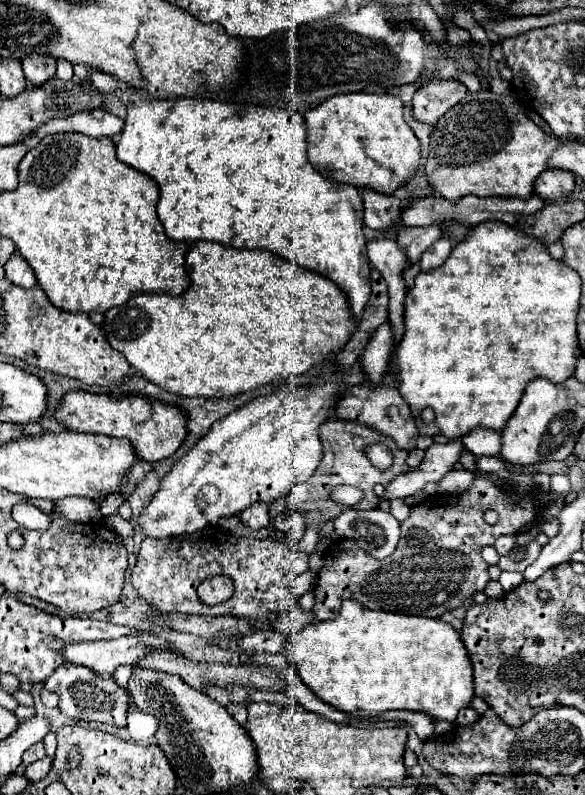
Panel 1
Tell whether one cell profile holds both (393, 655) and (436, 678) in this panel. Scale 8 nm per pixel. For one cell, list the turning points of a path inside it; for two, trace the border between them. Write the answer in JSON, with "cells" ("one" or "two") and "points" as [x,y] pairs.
{"cells":"one","points":[[423,658]]}

